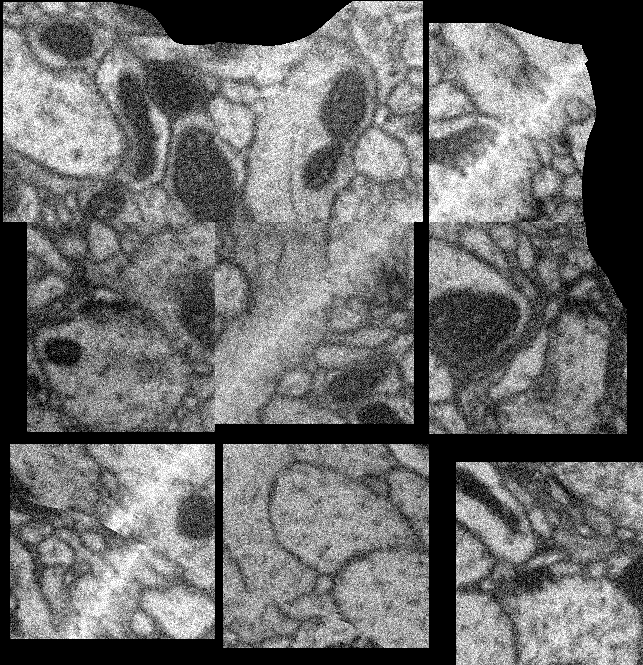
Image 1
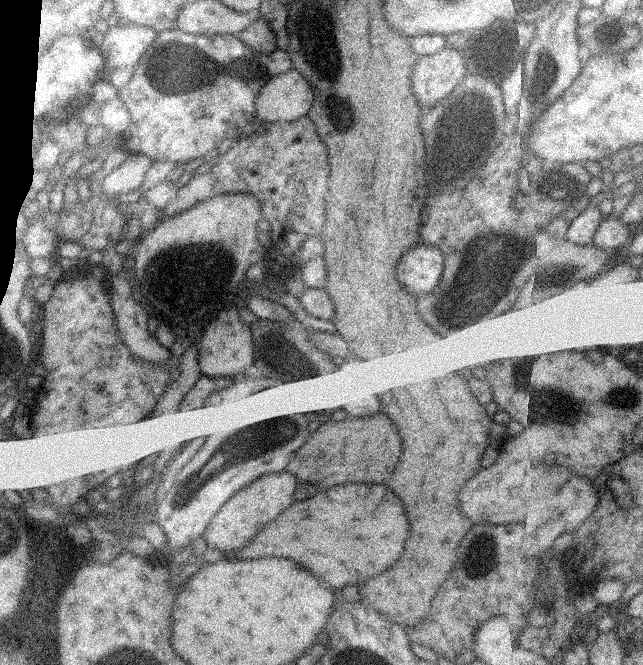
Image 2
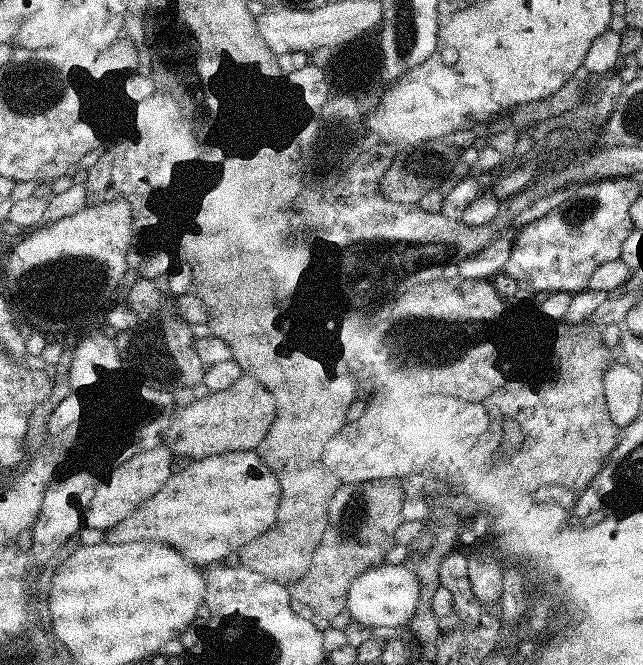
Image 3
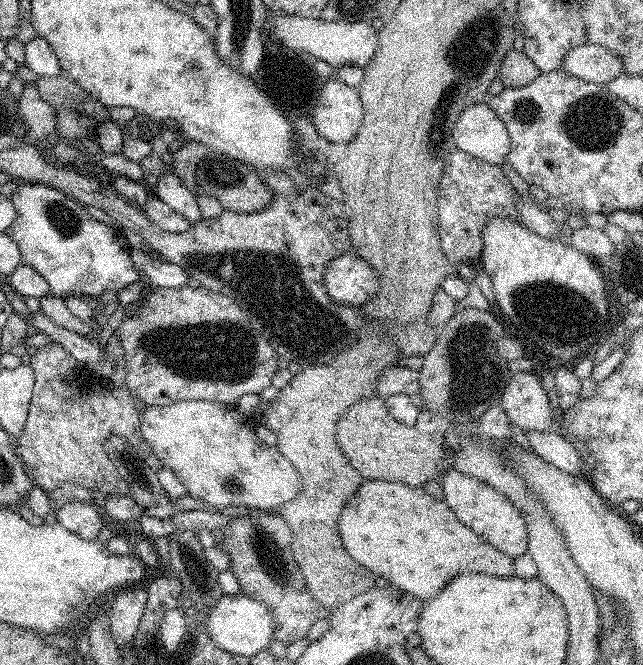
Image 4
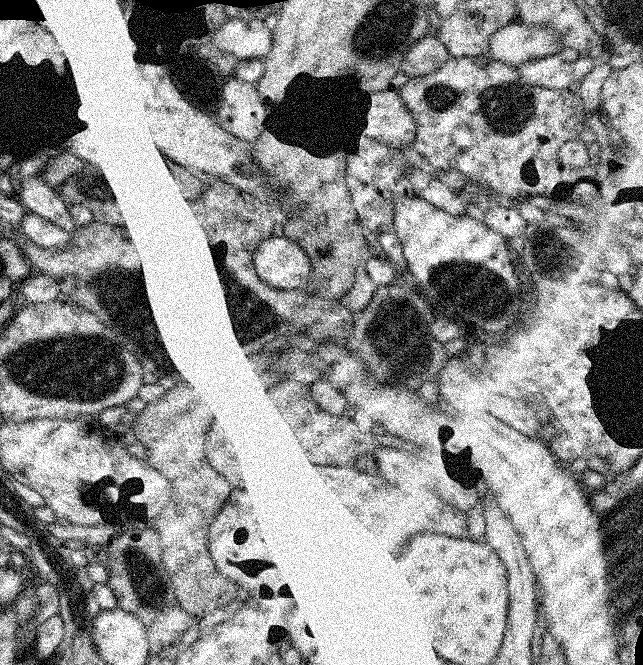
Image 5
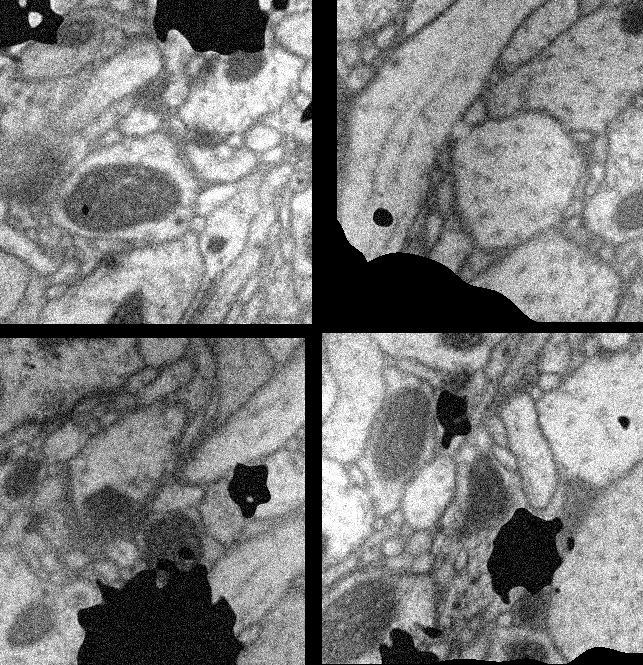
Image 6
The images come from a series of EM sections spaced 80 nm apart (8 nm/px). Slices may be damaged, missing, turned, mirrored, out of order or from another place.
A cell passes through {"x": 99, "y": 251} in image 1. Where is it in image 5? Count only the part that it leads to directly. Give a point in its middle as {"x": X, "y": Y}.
{"x": 38, "y": 198}

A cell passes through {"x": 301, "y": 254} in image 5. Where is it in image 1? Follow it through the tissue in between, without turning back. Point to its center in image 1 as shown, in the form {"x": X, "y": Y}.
{"x": 225, "y": 287}

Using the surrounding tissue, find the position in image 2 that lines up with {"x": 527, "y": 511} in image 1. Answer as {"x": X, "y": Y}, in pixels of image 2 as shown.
{"x": 173, "y": 480}

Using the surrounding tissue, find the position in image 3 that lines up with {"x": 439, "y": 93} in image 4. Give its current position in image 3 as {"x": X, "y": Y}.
{"x": 202, "y": 78}

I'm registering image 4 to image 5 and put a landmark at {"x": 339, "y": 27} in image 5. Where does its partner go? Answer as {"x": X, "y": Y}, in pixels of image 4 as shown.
{"x": 441, "y": 33}

